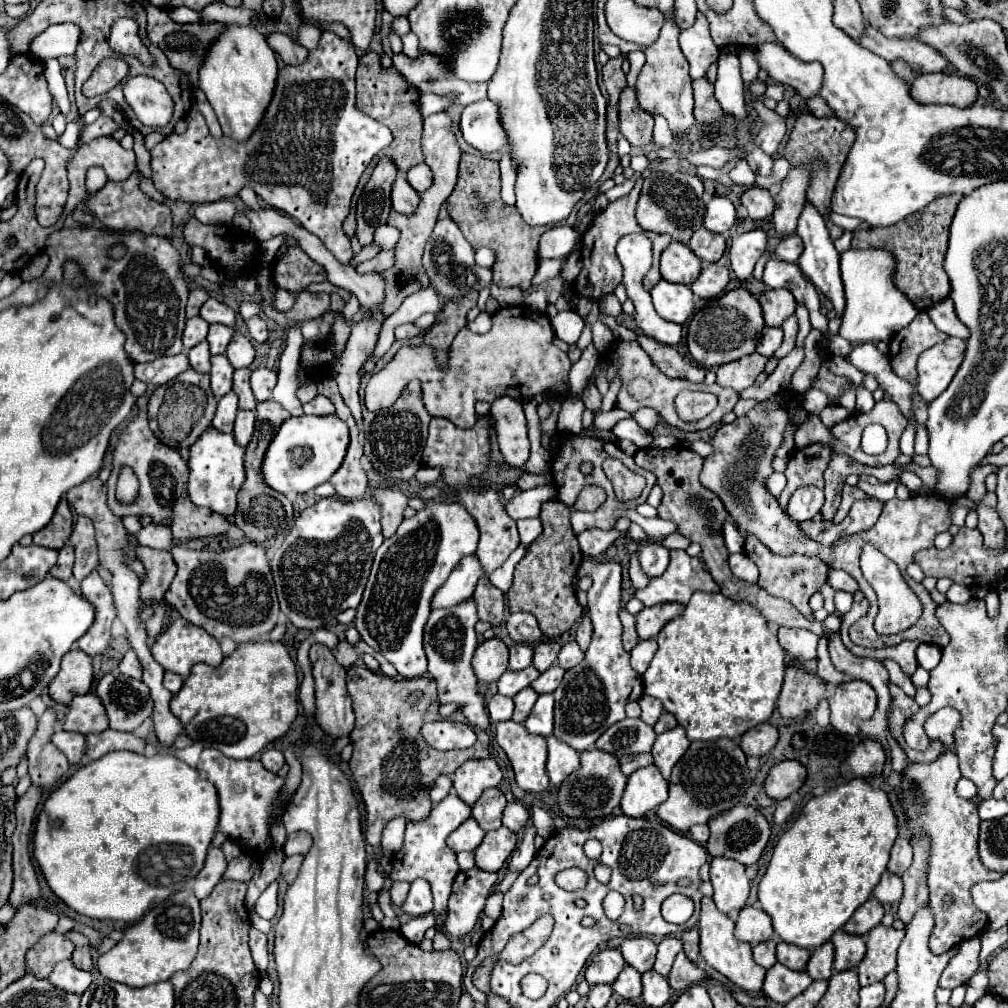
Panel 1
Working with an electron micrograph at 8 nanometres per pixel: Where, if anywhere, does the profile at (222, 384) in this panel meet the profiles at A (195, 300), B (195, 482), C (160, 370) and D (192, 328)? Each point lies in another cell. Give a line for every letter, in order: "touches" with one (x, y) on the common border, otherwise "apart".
A: apart
B: apart
C: apart
D: apart

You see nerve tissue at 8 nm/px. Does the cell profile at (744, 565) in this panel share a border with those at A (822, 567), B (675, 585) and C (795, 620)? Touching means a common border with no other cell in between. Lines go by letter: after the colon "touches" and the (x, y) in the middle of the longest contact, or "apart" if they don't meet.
A: touches (753, 562)
B: apart
C: touches (735, 575)

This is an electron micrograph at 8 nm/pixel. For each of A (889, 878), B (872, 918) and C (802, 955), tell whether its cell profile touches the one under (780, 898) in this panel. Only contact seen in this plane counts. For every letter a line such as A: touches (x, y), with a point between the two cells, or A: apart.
A: touches (878, 882)
B: touches (857, 909)
C: touches (796, 944)

